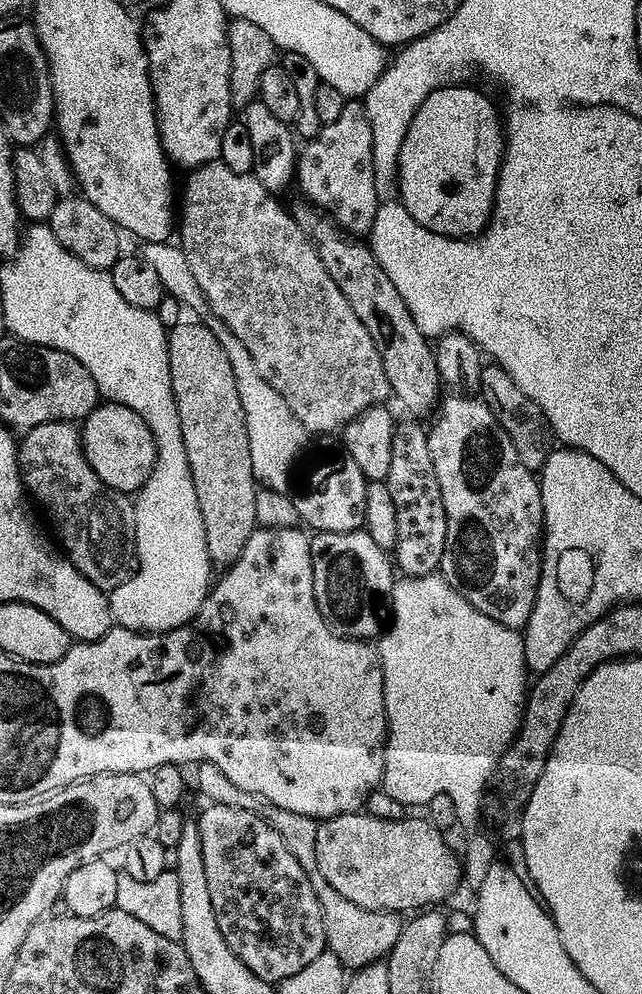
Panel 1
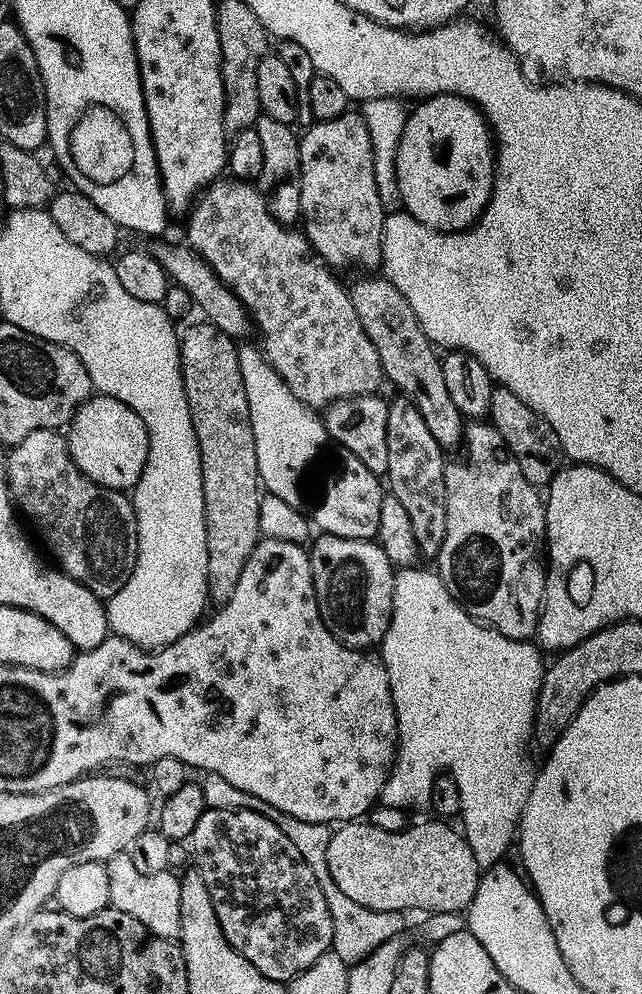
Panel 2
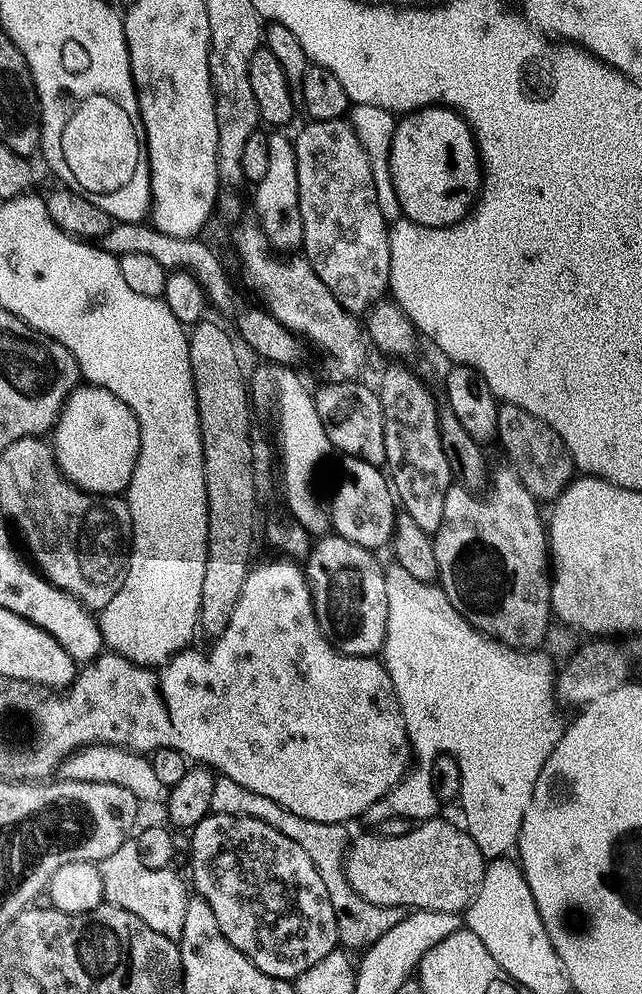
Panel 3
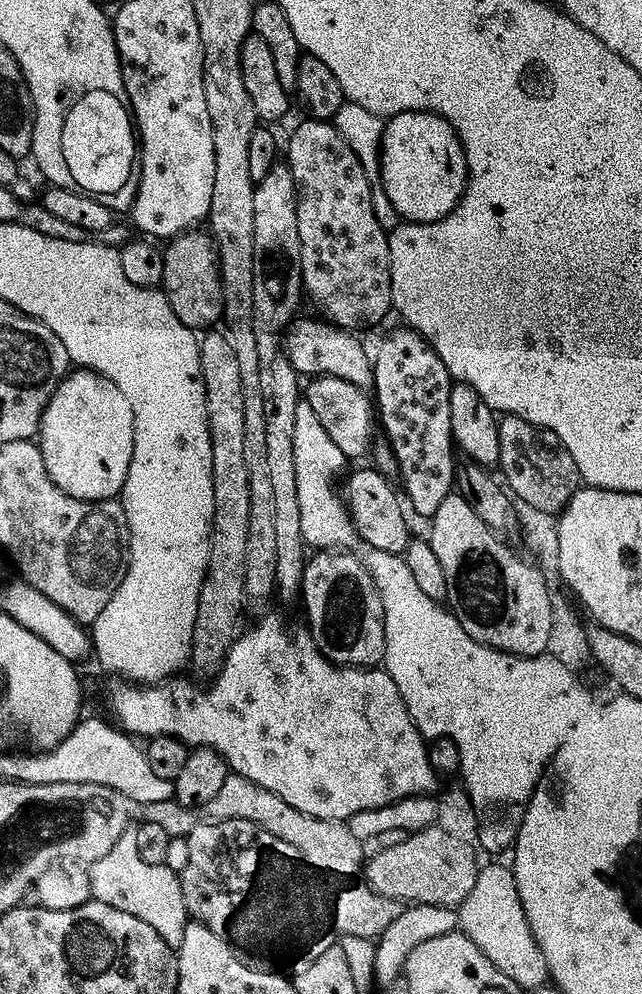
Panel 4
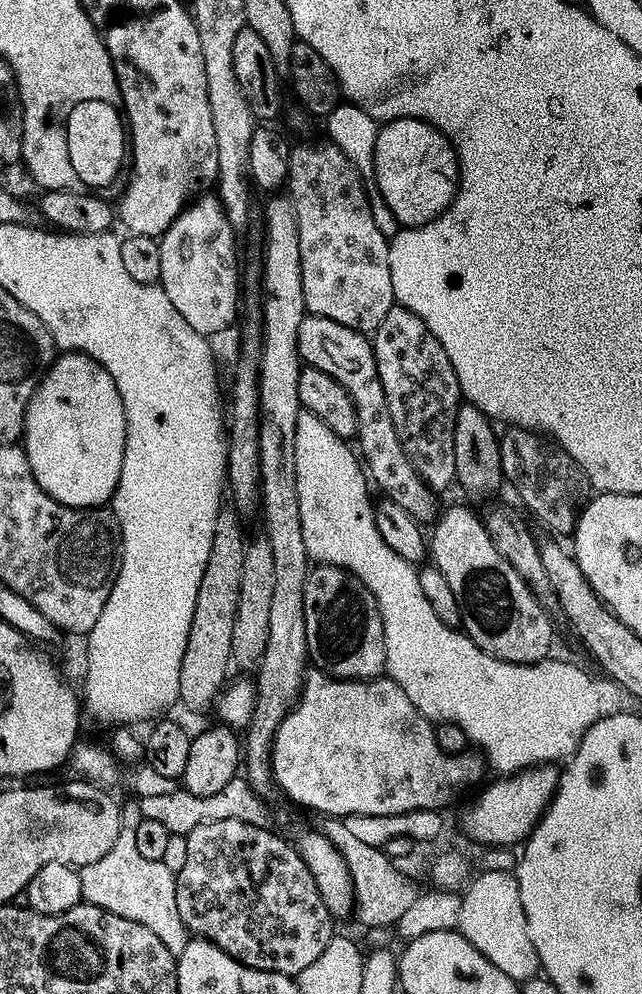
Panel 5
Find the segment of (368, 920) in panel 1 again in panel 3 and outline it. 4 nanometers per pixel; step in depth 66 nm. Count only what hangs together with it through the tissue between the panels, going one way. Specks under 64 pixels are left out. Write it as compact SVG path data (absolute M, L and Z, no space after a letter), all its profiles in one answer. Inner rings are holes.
M225 779L213 792L210 802L211 811L214 814L226 813L231 816L249 816L255 820L266 822L266 826L274 826L278 834L286 834L290 842L298 842L302 850L306 850L310 862L314 862L314 870L322 876L326 884L326 891L330 896L330 903L334 908L334 917L337 918L337 938L345 949L363 950L371 948L390 926L398 926L406 915L403 907L372 905L360 897L347 882L344 875L344 861L346 845L350 836L344 833L344 824L327 824L326 822L314 822L278 806L278 802L270 802L270 798L262 798L262 794L254 794L246 790L246 786L240 786L230 779Z

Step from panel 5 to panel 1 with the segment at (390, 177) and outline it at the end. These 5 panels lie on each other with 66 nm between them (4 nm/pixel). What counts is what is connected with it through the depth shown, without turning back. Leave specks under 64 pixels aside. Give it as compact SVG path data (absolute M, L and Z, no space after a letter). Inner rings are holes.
M464 82L447 84L444 88L434 90L422 102L422 106L416 108L414 118L410 122L410 130L406 130L406 138L402 140L402 150L398 154L398 178L400 179L399 203L404 205L414 222L426 226L426 230L434 230L434 234L443 236L455 236L457 238L471 238L480 235L488 225L488 220L492 217L492 207L496 198L496 179L500 173L500 163L504 160L504 126L502 116L496 113L496 108L492 105L492 100L484 92L479 92L476 88L467 88L469 85Z

